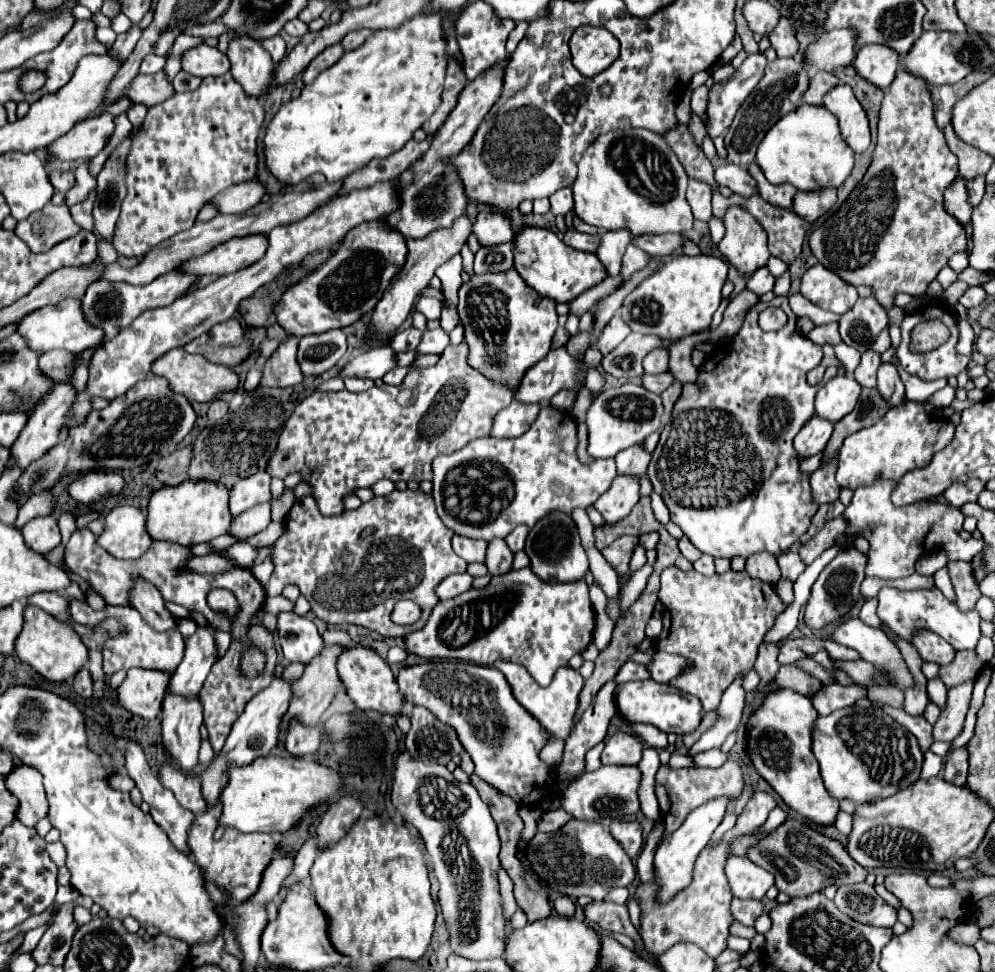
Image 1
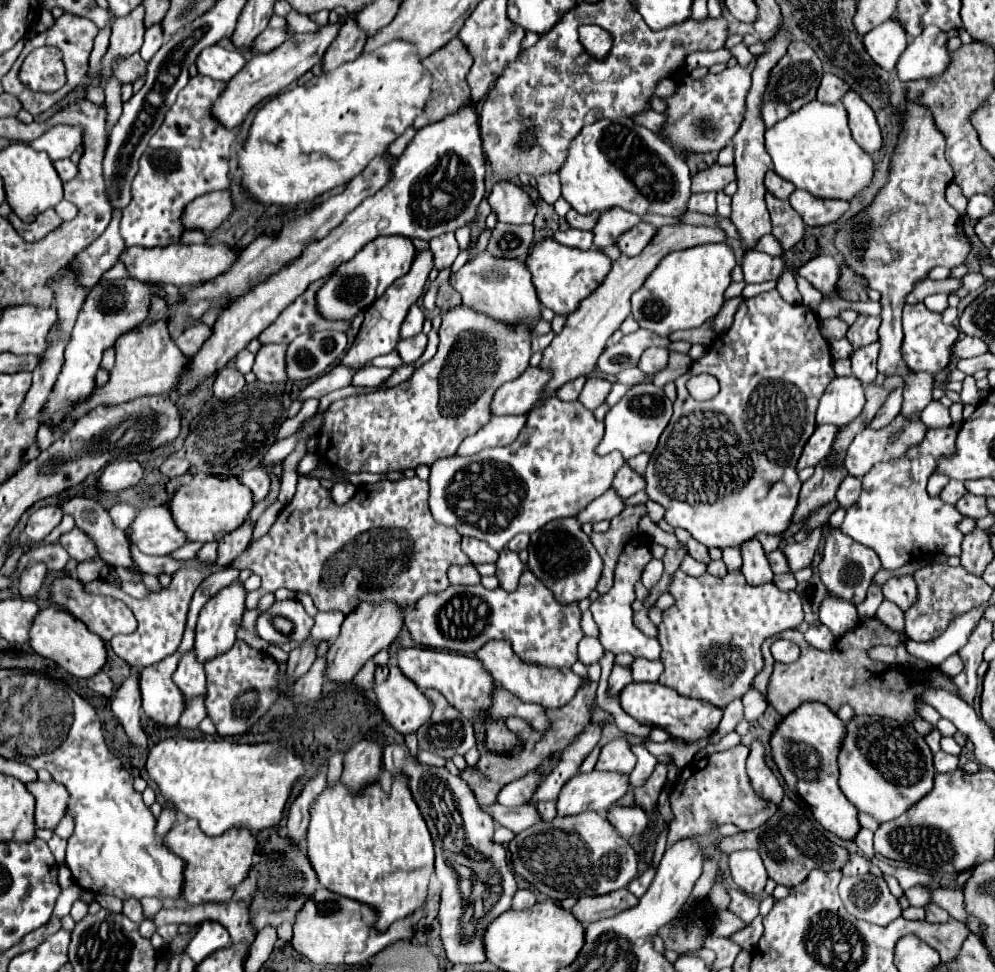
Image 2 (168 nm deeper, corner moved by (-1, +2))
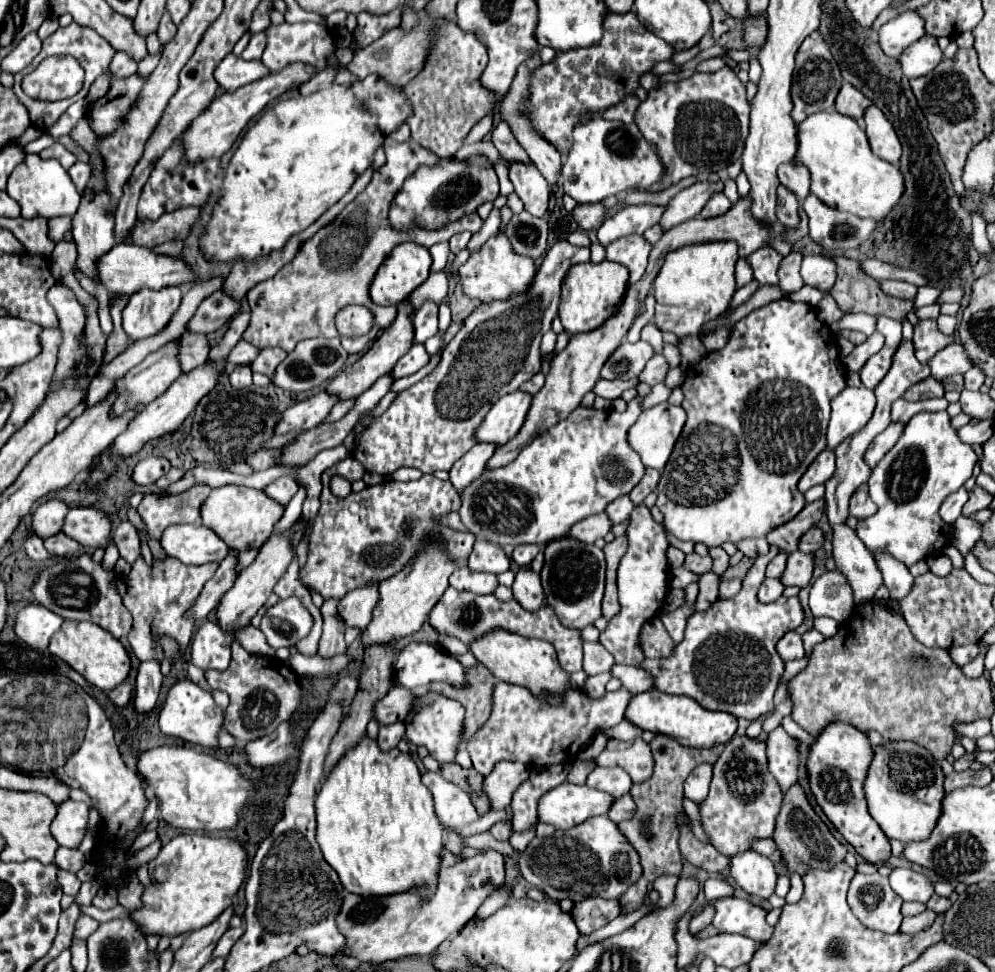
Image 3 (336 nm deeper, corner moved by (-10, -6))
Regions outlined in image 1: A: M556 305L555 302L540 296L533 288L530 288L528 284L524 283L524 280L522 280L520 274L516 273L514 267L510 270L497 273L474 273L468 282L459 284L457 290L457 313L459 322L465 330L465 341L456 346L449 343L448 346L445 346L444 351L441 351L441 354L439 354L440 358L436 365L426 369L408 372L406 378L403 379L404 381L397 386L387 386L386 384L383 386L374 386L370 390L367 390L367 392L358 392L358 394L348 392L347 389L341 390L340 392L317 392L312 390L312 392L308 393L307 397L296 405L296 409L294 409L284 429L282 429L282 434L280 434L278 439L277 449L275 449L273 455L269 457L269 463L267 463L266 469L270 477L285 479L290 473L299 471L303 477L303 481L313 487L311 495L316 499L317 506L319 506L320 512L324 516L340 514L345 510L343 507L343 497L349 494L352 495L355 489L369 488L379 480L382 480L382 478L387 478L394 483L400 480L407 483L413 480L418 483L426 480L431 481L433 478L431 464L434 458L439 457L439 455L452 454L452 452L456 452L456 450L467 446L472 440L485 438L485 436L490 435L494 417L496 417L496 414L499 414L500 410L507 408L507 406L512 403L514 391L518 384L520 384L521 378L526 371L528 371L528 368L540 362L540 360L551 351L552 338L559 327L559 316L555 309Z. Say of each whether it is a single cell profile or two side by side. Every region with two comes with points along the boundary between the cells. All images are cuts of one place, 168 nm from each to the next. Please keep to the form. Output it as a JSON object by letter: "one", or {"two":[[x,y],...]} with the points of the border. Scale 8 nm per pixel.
{"A":{"two":[[465,340],[468,348],[468,362],[489,377],[504,382],[513,391]]}}

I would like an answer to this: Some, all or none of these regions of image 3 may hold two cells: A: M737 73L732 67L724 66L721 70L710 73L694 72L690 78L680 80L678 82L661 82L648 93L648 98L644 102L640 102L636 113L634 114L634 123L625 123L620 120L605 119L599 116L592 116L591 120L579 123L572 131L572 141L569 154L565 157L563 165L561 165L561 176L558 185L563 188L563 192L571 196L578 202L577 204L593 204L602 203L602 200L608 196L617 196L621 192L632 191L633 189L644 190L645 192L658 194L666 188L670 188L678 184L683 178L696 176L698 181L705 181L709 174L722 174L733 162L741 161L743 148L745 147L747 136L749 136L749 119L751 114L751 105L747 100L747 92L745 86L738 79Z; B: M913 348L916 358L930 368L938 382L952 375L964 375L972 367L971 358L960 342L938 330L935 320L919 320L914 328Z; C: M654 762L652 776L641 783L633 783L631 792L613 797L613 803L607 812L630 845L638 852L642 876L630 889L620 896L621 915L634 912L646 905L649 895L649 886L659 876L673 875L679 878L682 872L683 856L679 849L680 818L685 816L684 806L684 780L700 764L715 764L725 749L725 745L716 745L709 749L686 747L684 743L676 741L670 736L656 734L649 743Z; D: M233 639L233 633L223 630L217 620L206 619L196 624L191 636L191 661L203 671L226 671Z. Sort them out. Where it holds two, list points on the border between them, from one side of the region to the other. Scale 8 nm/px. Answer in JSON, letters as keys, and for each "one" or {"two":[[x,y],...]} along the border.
{"A":{"two":[[634,122],[639,131],[654,147],[662,167],[661,177],[644,190]]},"B":{"two":[[953,343],[948,343],[936,351],[927,364]]},"C":{"two":[[631,792],[630,795],[635,804],[635,811],[631,818],[623,819],[617,824]]},"D":"one"}

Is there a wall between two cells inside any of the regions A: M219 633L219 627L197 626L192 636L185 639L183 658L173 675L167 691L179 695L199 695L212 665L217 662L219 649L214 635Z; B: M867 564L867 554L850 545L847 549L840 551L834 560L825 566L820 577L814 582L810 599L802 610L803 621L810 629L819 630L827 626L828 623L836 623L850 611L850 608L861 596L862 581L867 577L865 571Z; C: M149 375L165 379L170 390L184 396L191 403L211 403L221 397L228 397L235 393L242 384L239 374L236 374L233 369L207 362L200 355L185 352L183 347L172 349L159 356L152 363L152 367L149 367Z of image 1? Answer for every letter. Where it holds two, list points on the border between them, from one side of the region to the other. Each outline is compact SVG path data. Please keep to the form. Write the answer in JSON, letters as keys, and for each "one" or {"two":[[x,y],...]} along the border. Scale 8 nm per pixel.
{"A":"one","B":"one","C":"one"}

